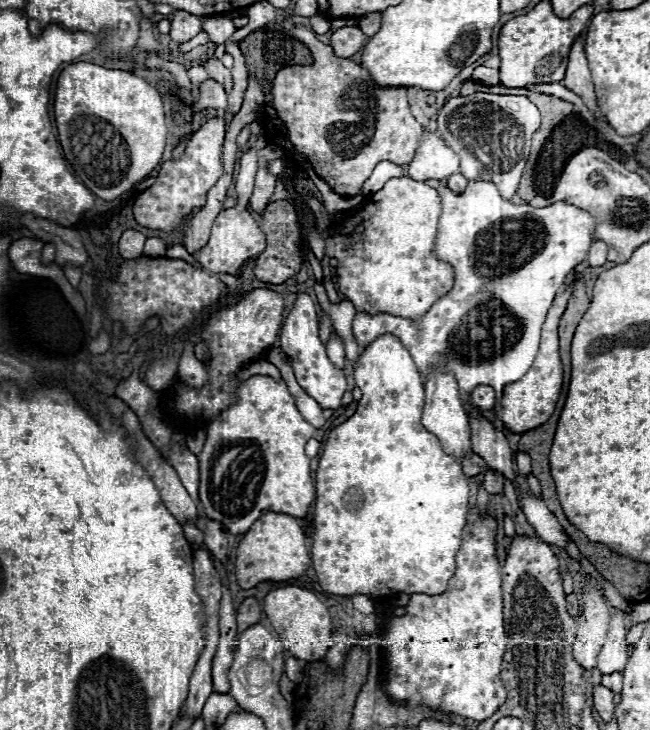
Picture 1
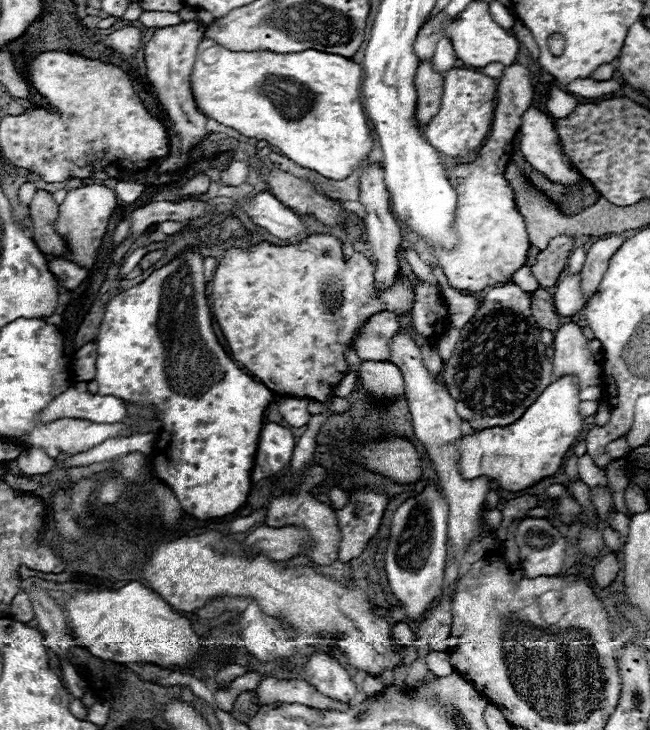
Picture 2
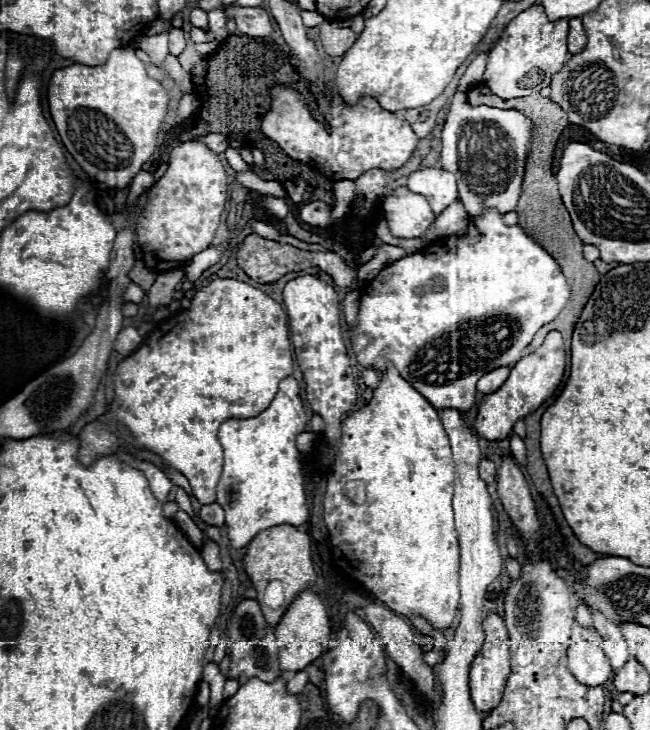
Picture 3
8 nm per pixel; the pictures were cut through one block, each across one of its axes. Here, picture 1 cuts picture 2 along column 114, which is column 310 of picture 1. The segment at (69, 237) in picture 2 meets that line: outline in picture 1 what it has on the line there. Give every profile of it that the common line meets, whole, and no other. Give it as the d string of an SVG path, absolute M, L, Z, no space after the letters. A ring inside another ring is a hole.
M406 176L390 178L382 190L366 198L356 214L336 224L328 224L326 210L316 198L304 196L304 200L318 220L318 232L330 238L326 254L340 260L336 268L338 290L358 312L384 312L416 320L452 288L454 272L450 264L436 260L432 254L442 208L440 196L432 186Z

